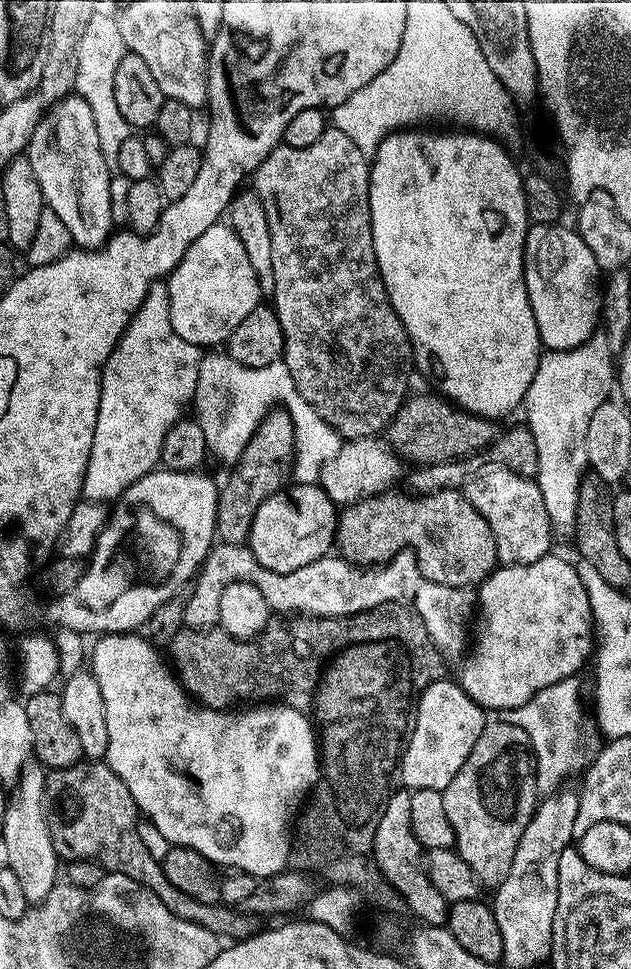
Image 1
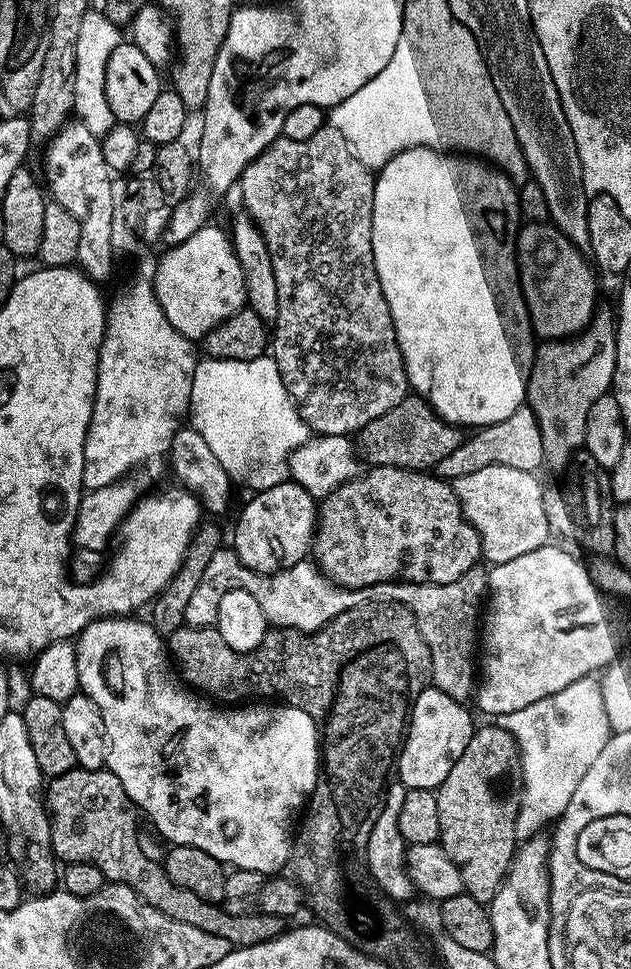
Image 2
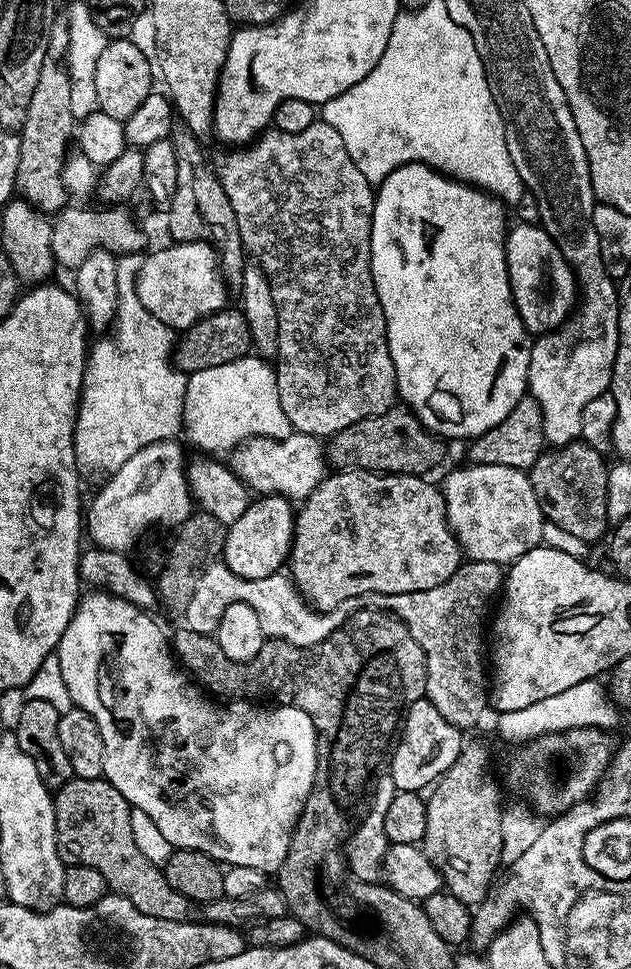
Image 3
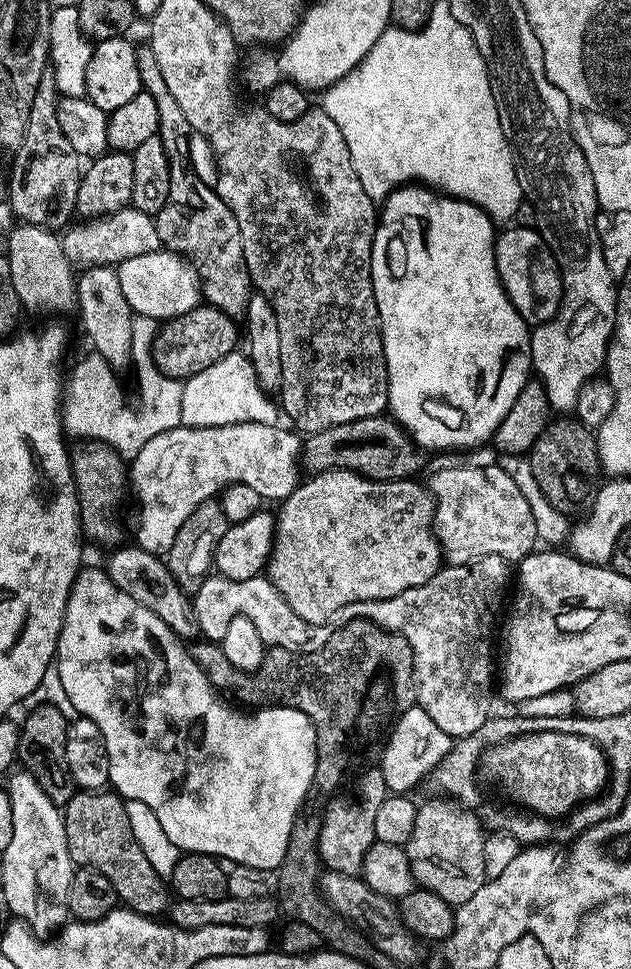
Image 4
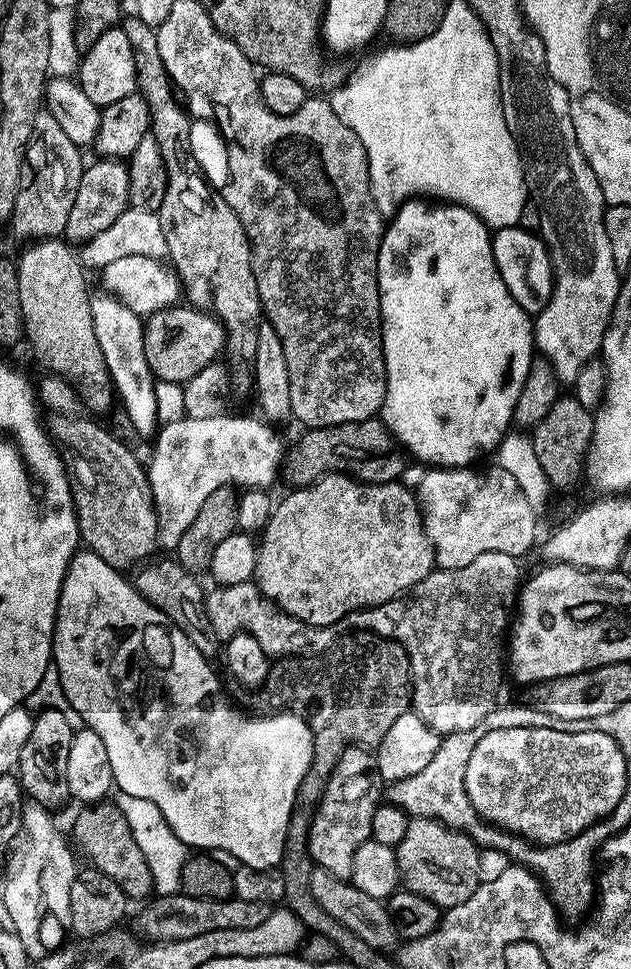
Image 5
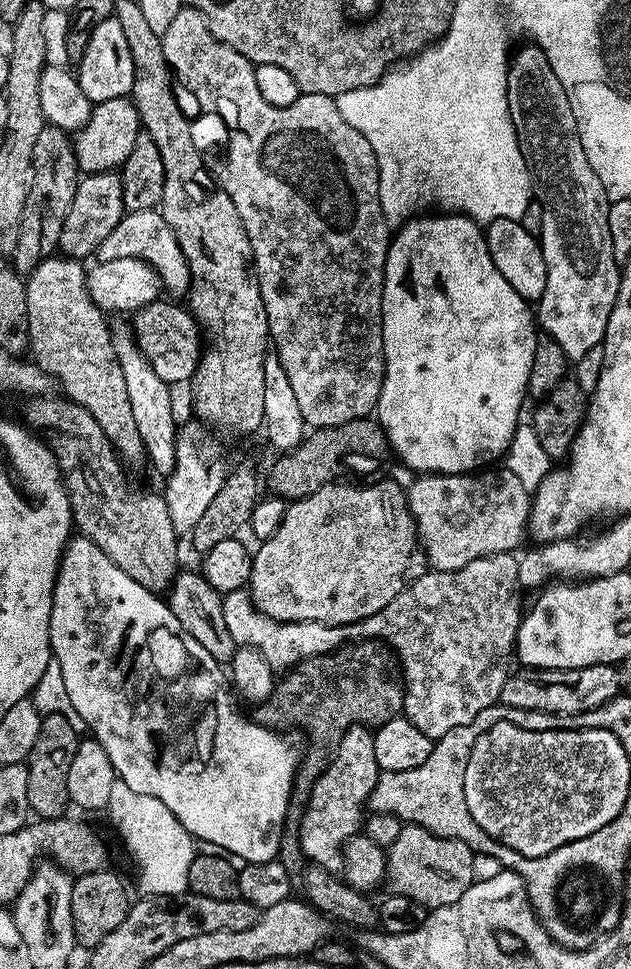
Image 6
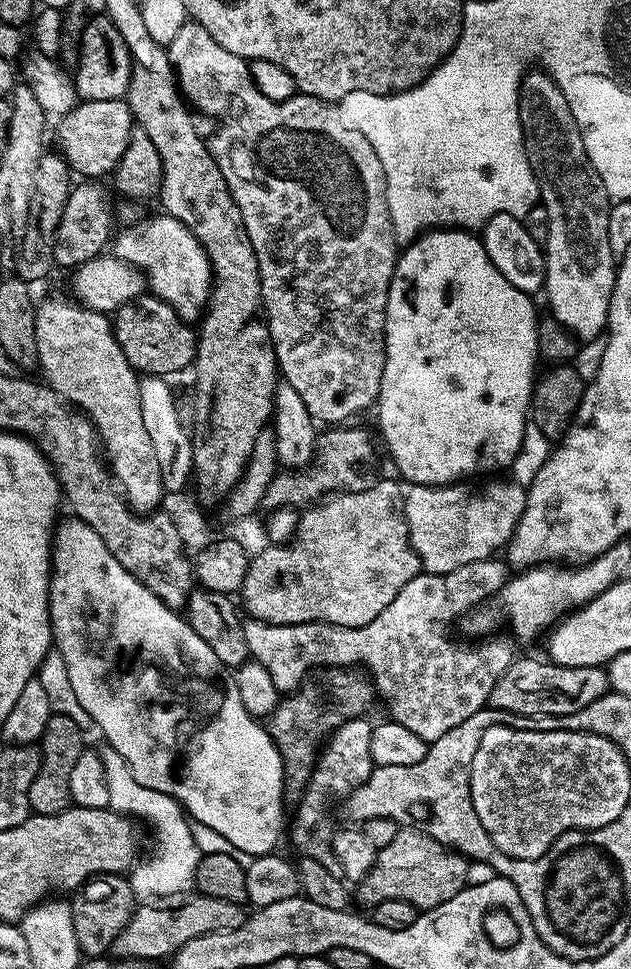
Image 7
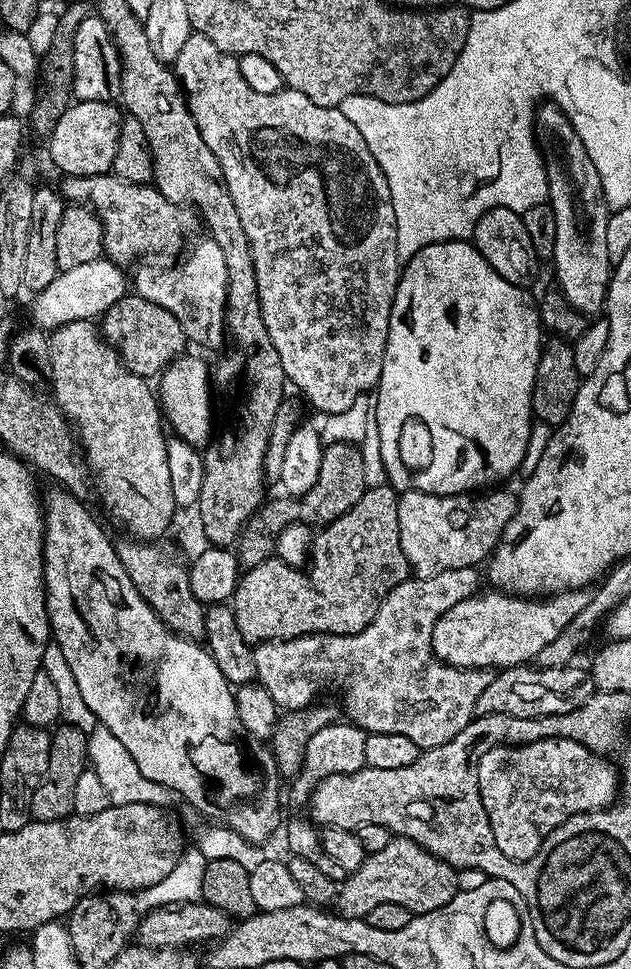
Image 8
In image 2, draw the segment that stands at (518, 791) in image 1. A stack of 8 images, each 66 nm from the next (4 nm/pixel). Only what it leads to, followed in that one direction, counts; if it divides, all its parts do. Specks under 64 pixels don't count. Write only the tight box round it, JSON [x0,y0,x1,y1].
[435,722,520,902]

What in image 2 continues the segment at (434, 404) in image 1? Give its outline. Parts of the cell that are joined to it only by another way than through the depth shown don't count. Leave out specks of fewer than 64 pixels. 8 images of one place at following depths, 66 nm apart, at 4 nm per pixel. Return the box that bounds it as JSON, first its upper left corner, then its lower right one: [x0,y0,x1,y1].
[358,394,462,470]

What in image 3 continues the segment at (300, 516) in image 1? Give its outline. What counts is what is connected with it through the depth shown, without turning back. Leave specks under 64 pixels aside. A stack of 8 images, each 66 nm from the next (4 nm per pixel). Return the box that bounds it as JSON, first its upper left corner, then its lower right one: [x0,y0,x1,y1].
[222,495,295,579]

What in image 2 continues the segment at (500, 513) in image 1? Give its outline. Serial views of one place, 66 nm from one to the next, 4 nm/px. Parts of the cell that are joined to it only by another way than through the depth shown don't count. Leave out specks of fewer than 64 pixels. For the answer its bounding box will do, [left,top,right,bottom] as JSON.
[454,464,550,565]

